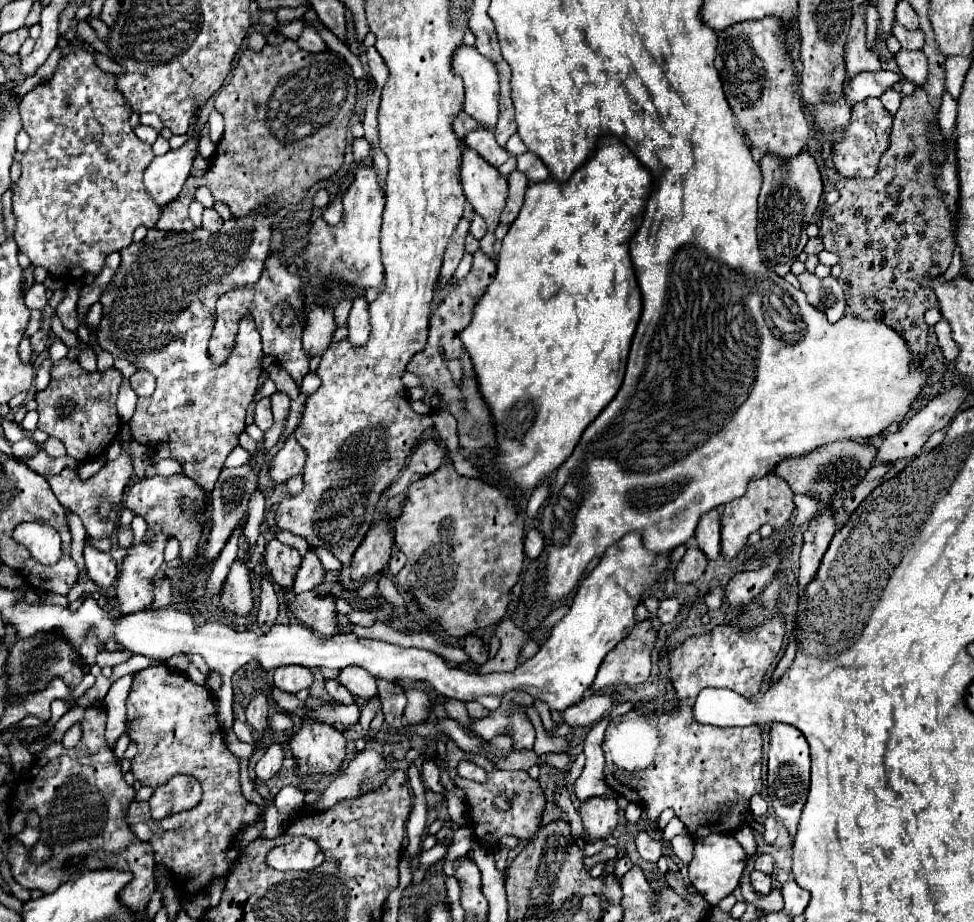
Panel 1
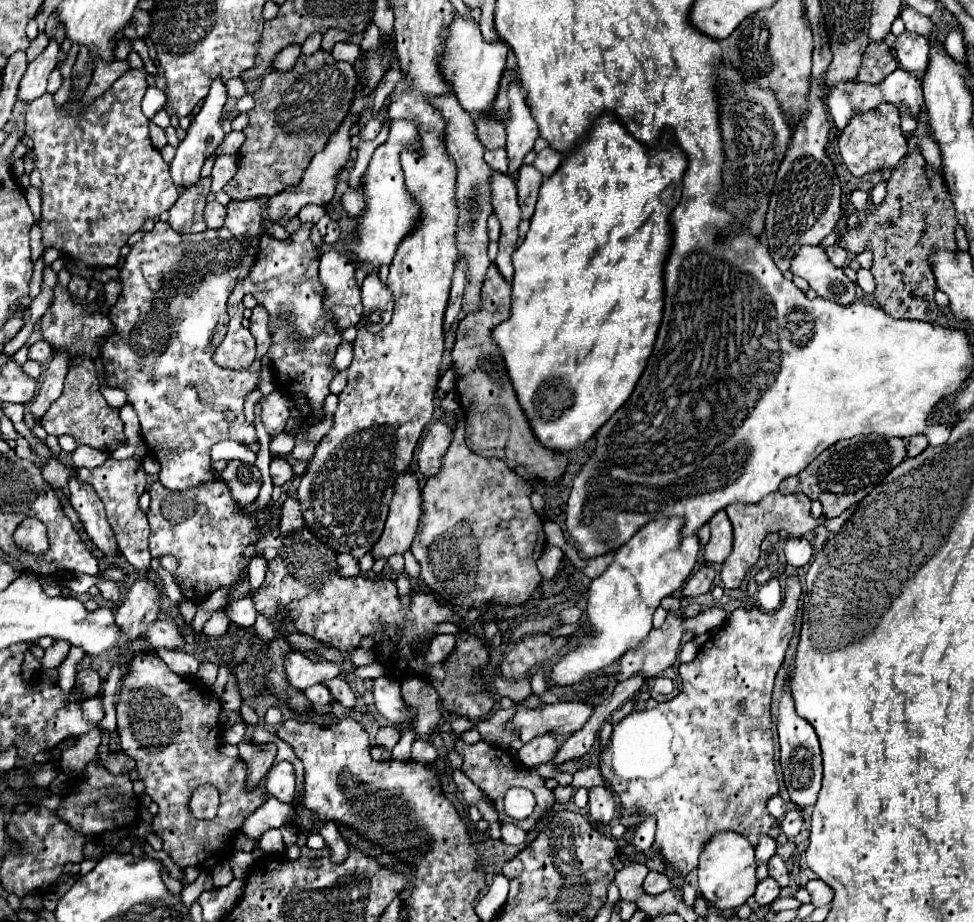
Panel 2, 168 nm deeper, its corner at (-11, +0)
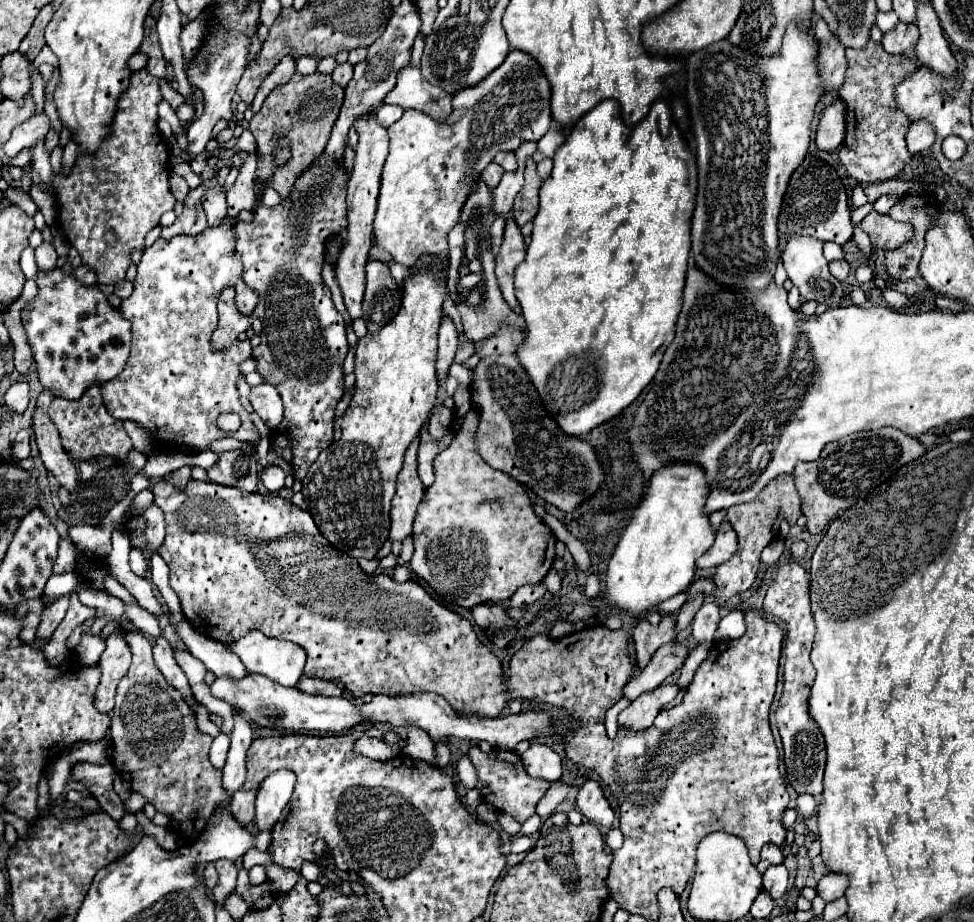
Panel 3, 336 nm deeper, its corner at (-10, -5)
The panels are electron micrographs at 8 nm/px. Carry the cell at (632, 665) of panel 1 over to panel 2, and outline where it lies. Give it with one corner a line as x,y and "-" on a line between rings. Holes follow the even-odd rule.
668,613
664,625
660,629
652,629
638,647
626,651
620,659
620,673
616,679
628,679
634,675
658,677
666,671
680,653
680,641
684,635
684,621
674,613

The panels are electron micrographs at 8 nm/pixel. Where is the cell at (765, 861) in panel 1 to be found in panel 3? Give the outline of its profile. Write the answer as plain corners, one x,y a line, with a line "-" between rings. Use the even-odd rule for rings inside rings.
783,864
769,866
763,874
763,890
771,894
773,900
779,900
787,890
787,868

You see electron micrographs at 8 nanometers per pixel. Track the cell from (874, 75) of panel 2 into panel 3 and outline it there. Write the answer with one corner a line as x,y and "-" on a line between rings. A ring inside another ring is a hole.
869,40
863,50
847,50
847,72
839,92
839,98
847,108
847,134
841,144
839,158
847,168
847,174
861,184
895,178
913,158
905,144
909,120
897,112
893,88
897,80
903,80
903,76
915,72
915,68
917,64
913,64
911,58
889,56
883,46
873,40

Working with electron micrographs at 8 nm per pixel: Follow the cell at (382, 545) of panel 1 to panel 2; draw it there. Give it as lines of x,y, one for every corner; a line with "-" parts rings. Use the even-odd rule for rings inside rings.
402,471
394,485
394,497
390,501
390,513
382,537
372,549
374,559
404,553
416,535
422,517
422,493
418,477
412,471

